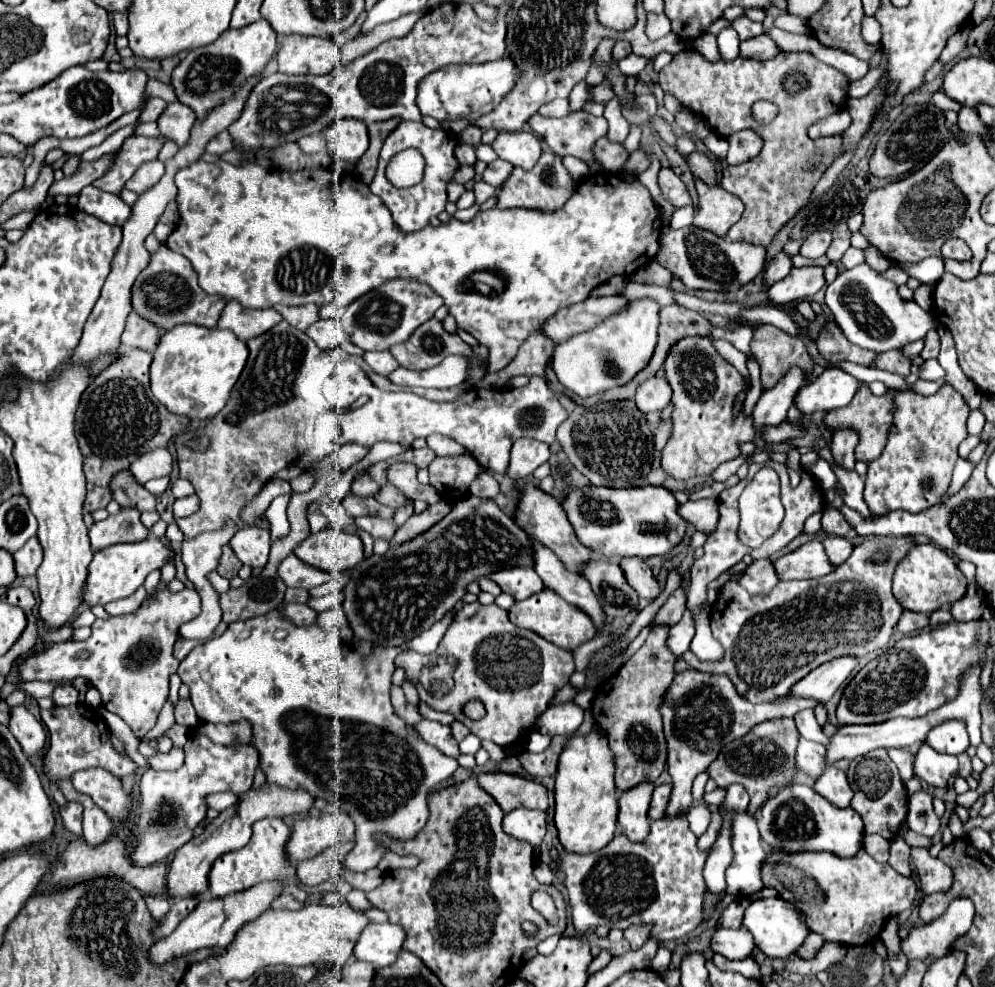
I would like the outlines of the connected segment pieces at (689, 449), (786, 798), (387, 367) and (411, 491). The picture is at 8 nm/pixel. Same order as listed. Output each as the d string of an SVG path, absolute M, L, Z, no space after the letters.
M684 338L680 340L676 346L672 346L666 362L666 380L670 382L674 394L672 394L672 402L674 402L674 414L672 414L672 422L674 422L674 432L668 440L668 444L662 450L662 468L668 476L676 478L676 480L688 480L688 478L696 478L696 476L706 476L712 474L712 470L726 462L732 460L736 456L740 456L740 444L754 440L756 436L762 438L766 444L778 444L784 438L798 438L804 434L804 428L800 424L790 424L788 420L780 422L778 426L764 426L764 428L756 428L754 426L754 418L746 416L744 410L740 416L734 416L734 406L736 406L736 398L738 394L746 388L742 374L724 358L720 358L720 354L712 348L712 340L710 338Z
M792 784L772 796L760 810L758 830L770 850L786 852L832 852L838 858L852 858L862 848L864 826L852 808L836 808L814 788Z
M372 350L372 352L364 352L362 354L362 360L376 372L376 374L382 374L382 376L388 376L392 370L398 368L398 362L392 358L392 354L386 350L386 352L378 352L378 350Z
M396 462L388 468L388 480L394 486L400 486L400 490L412 498L412 500L424 500L426 504L434 504L440 500L440 496L436 494L436 490L432 490L432 486L424 486L416 480L418 474L418 466L412 462Z

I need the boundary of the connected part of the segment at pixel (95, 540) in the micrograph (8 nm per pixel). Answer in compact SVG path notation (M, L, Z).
M120 508L118 514L96 522L88 534L92 548L102 550L118 542L140 542L148 536L148 528L140 520L140 510Z

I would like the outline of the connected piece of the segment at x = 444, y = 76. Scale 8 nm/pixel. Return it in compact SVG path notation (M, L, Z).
M510 58L484 64L446 66L444 70L434 70L432 74L428 74L428 78L420 80L418 108L424 116L432 116L440 122L456 118L476 120L478 116L492 112L500 104L500 100L514 88L516 80L518 80L518 70Z

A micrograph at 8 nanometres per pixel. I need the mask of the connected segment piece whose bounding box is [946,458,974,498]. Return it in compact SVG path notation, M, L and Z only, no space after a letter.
M958 458L956 468L954 468L954 478L952 478L952 484L950 484L950 488L948 488L946 498L952 496L952 494L956 494L956 492L960 490L960 486L964 486L964 482L970 478L972 470L974 470L974 464L972 464L968 458Z

